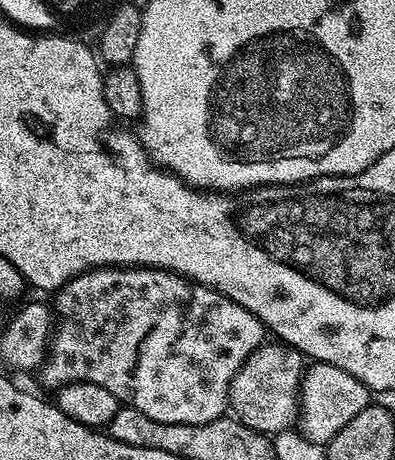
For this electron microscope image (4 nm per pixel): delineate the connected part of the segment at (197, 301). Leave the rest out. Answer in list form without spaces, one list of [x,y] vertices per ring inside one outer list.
[[[93,267],[86,273],[79,273],[72,281],[67,281],[61,289],[55,290],[54,297],[56,297],[55,308],[58,310],[58,336],[55,338],[53,345],[50,349],[50,354],[47,356],[43,366],[42,372],[44,377],[49,381],[53,387],[59,387],[61,385],[68,385],[71,381],[89,381],[90,383],[98,383],[98,387],[106,387],[106,391],[110,391],[110,395],[114,395],[120,400],[121,406],[129,409],[137,409],[142,411],[142,415],[150,415],[150,419],[154,419],[158,423],[186,423],[187,425],[205,425],[210,423],[214,419],[225,416],[226,410],[229,408],[228,404],[228,392],[230,391],[230,383],[234,379],[234,375],[242,367],[242,363],[246,363],[246,359],[250,356],[255,349],[260,348],[266,341],[266,330],[263,323],[253,315],[250,311],[246,311],[246,307],[242,307],[238,303],[231,301],[226,295],[222,295],[218,291],[214,291],[210,287],[205,285],[198,285],[194,281],[189,281],[186,277],[179,277],[176,273],[167,273],[165,269],[146,269],[143,267]]]

